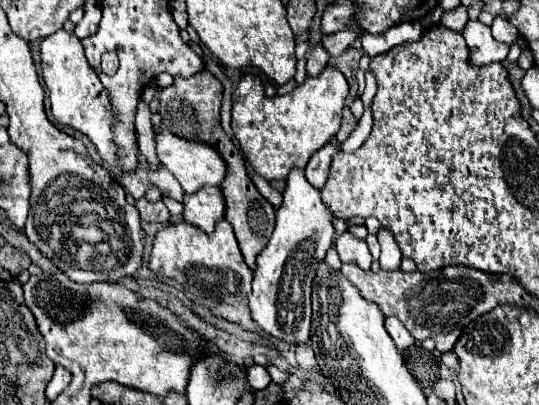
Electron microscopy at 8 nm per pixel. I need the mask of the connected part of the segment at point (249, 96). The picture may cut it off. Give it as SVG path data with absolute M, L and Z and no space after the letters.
M330 65L318 77L306 77L302 85L276 97L266 97L260 79L244 75L232 93L232 131L254 173L272 181L286 179L294 167L304 169L308 159L338 133L346 97L348 81Z

